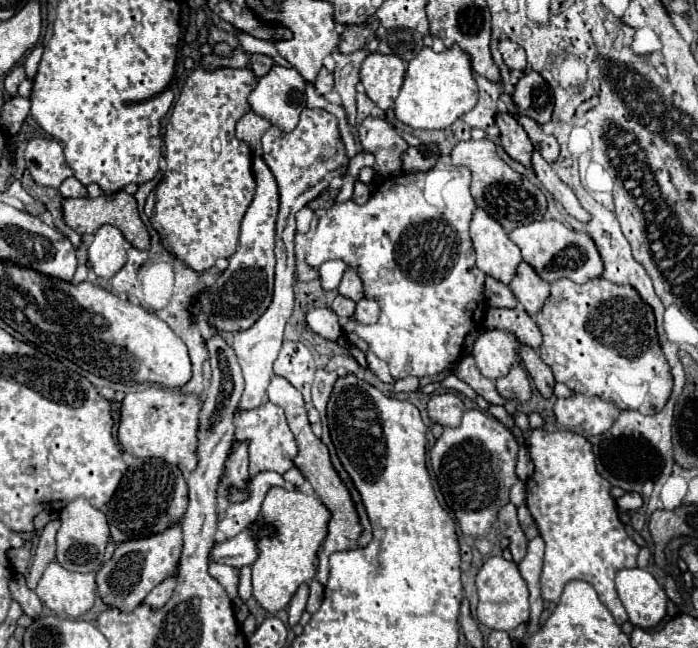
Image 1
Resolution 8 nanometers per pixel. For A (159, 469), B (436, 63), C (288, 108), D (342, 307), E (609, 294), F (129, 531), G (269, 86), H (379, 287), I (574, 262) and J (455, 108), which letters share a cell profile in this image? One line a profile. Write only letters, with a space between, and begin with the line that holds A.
A F
B J
C G
D
E
H
I

